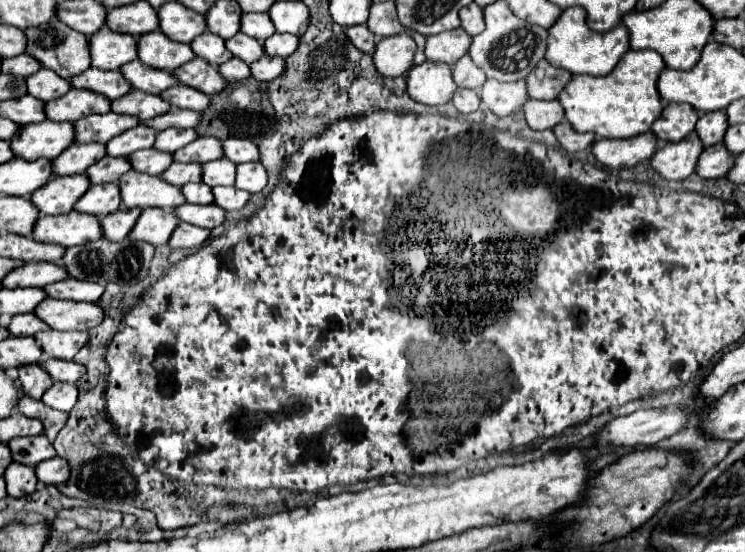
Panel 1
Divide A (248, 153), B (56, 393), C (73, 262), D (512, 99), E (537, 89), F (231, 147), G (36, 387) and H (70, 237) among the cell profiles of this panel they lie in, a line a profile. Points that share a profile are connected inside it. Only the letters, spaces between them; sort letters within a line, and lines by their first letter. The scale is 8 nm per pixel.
A F
B
C
D
E
G
H

